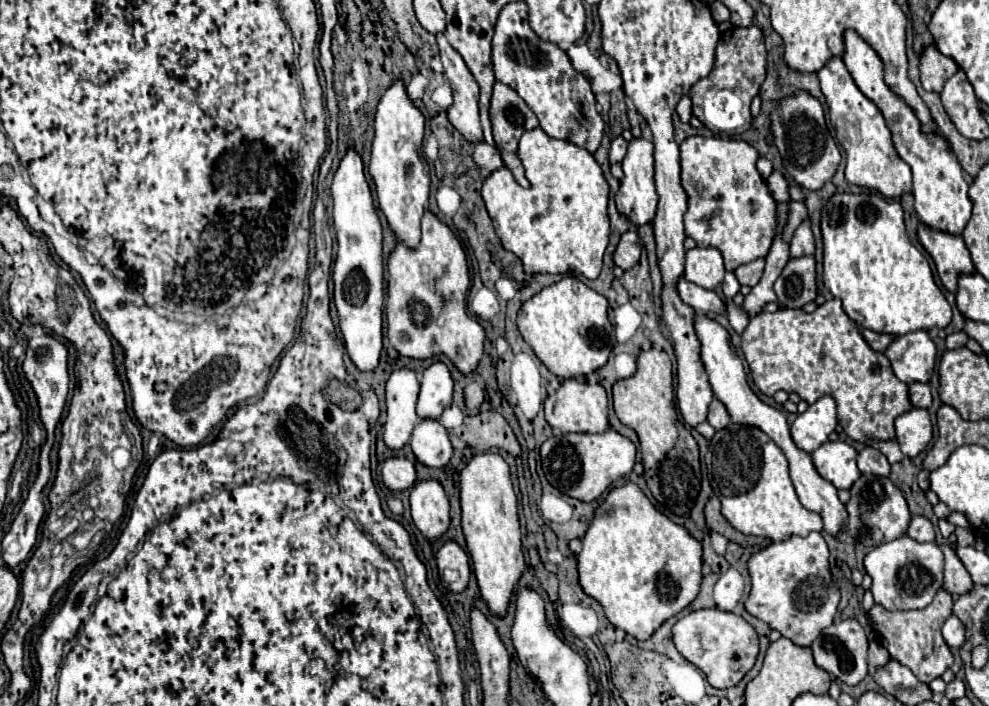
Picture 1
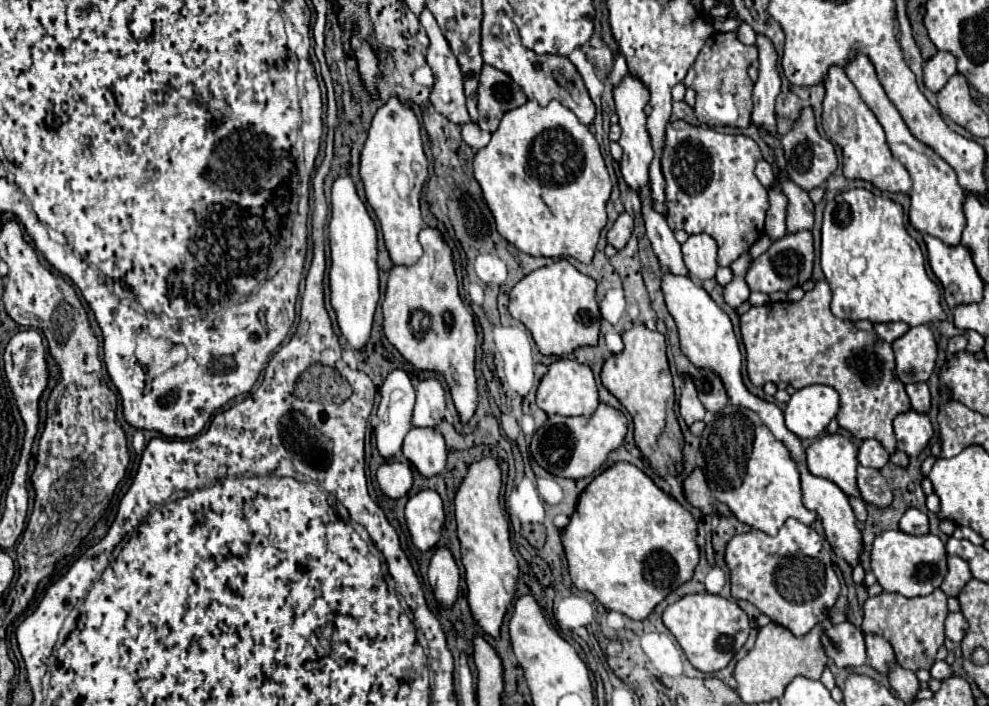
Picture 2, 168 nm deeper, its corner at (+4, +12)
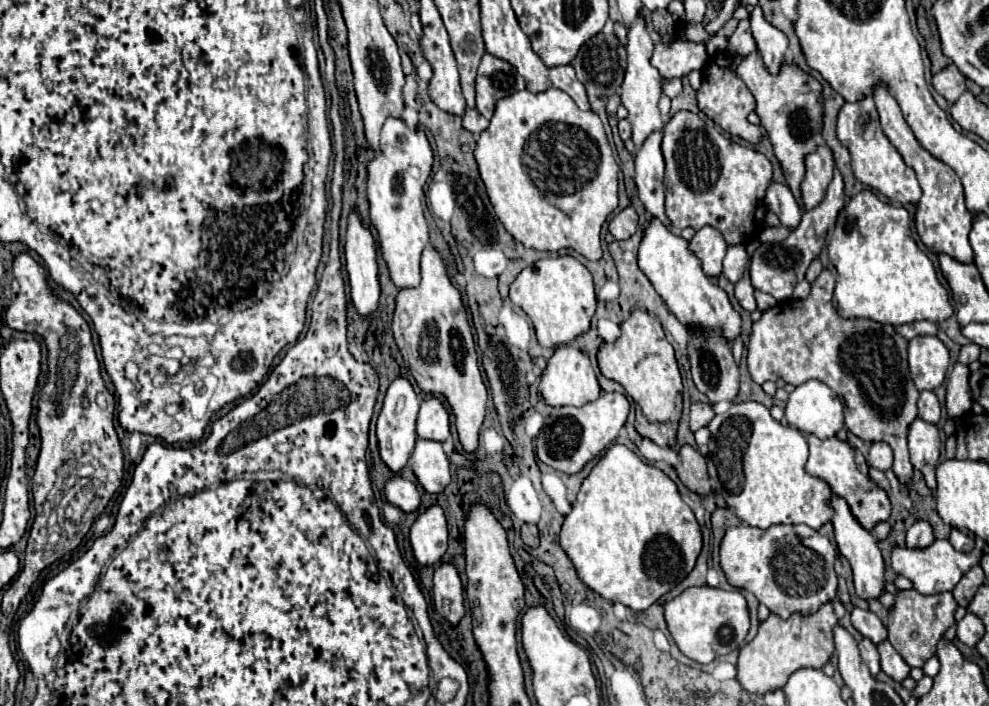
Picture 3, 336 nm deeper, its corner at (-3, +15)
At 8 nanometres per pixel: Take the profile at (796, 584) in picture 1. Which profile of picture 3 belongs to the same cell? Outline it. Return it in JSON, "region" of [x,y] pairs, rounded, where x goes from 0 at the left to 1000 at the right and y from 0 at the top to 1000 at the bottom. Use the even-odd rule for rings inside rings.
{"region":[[[747,744],[737,746],[729,766],[729,803],[735,823],[761,840],[790,877],[798,877],[802,868],[822,871],[830,857],[844,848],[844,792],[846,780],[840,766],[816,744],[784,744],[774,752]]]}

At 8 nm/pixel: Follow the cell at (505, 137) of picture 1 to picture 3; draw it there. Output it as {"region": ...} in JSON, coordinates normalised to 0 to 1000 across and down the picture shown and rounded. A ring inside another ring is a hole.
{"region":[[[490,78],[482,103],[482,157],[496,169],[501,160],[501,149],[515,132],[523,132],[529,120],[523,118],[523,101],[509,84],[498,78]]]}

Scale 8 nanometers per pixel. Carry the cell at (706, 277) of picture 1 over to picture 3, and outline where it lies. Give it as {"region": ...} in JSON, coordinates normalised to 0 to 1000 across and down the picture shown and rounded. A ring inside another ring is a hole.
{"region":[[[721,322],[707,324],[701,333],[701,339],[697,341],[697,353],[709,370],[713,390],[717,390],[717,392],[729,390],[731,364],[735,358],[735,344],[725,324],[721,324]]]}

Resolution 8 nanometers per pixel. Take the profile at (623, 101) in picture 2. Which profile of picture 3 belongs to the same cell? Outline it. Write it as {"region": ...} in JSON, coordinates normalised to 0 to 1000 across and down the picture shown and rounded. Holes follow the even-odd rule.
{"region":[[[648,24],[642,27],[642,33],[636,41],[636,61],[634,61],[634,101],[632,101],[632,115],[628,120],[628,146],[630,152],[636,157],[634,171],[640,180],[640,203],[646,211],[652,197],[670,183],[670,169],[668,160],[664,154],[664,143],[668,137],[668,106],[666,101],[658,92],[658,75],[660,75],[660,55],[656,52],[654,41],[652,41],[652,30]]]}

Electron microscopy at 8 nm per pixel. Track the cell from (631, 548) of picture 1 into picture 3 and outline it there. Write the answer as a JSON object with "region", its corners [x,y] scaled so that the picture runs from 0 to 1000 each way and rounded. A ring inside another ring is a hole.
{"region":[[[632,630],[616,633],[612,647],[598,664],[596,676],[587,687],[577,727],[571,732],[565,761],[567,775],[579,795],[585,820],[610,848],[620,854],[626,851],[640,865],[652,865],[689,826],[703,803],[711,772],[707,741],[699,718],[691,712],[685,687],[668,664],[648,653]]]}

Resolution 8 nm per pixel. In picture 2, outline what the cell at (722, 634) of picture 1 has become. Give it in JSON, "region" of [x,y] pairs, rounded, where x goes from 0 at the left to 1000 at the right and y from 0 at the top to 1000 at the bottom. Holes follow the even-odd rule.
{"region":[[[716,839],[690,844],[686,853],[677,856],[671,864],[669,878],[671,878],[671,887],[686,907],[696,938],[708,952],[730,949],[742,932],[742,926],[750,918],[758,895],[756,873],[744,853],[724,841],[716,841]]]}

